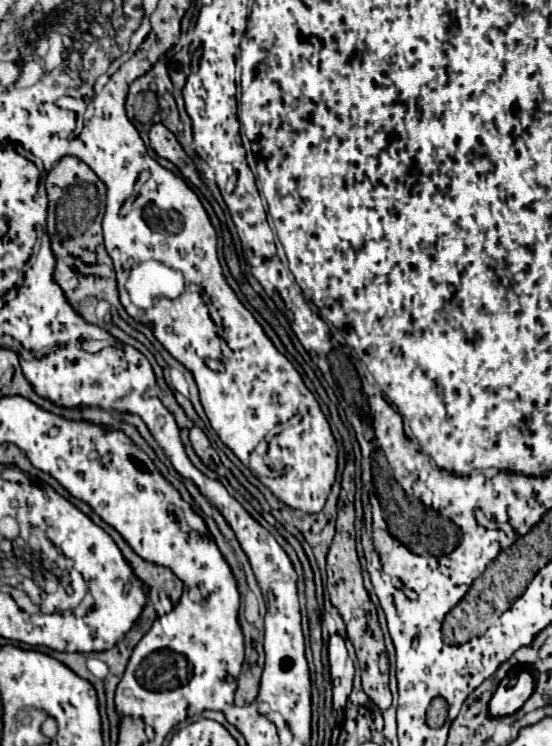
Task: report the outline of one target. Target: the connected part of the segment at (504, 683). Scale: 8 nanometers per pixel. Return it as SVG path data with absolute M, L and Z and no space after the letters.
M525 666L513 668L507 678L501 680L489 702L489 716L503 718L515 714L533 692L533 674Z

